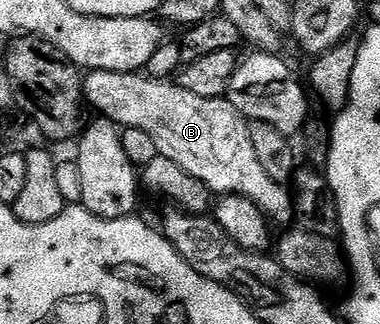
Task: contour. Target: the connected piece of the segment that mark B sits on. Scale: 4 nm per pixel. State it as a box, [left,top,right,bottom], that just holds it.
[83,70,293,223]

